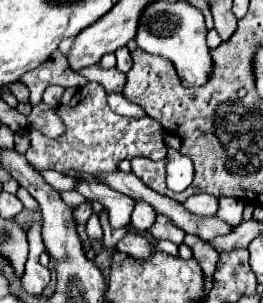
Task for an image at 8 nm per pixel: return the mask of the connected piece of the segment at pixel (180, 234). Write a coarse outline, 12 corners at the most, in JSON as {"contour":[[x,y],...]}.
{"contour":[[165,215],[149,231],[155,239],[169,239],[181,245],[185,231],[175,227]]}

